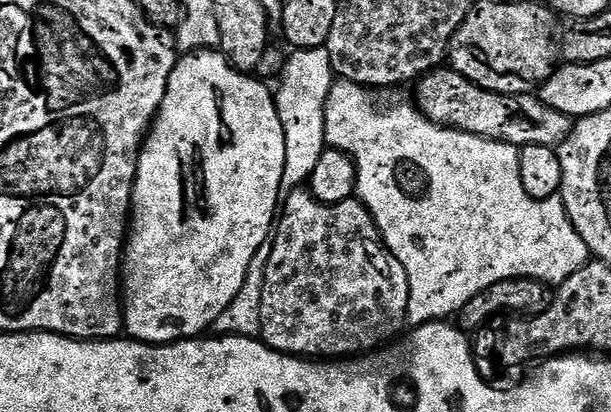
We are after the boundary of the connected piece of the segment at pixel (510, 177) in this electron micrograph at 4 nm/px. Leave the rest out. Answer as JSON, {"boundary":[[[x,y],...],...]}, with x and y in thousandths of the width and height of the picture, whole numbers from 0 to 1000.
{"boundary":[[[563,250],[552,269],[543,265],[535,272],[532,323],[538,359],[563,367],[583,393],[583,473],[589,490],[601,502],[610,536],[615,539],[615,553],[622,561],[628,597],[635,602],[635,617],[643,619],[655,636],[658,653],[664,653],[671,692],[666,782],[674,794],[689,794],[694,784],[727,779],[745,767],[758,752],[763,731],[769,731],[782,711],[802,701],[802,692],[815,692],[815,682],[882,677],[885,687],[915,692],[926,684],[939,663],[946,663],[946,653],[953,653],[966,633],[959,585],[953,585],[953,575],[946,575],[946,566],[923,505],[921,483],[915,478],[869,483],[861,468],[861,459],[854,459],[854,420],[848,420],[849,357],[833,347],[817,347],[807,337],[791,337],[761,318],[745,318],[741,308],[720,308],[714,299],[705,299],[679,257],[669,255],[666,260],[661,250],[651,252],[650,260],[635,260],[630,269],[614,269],[602,250]]]}

